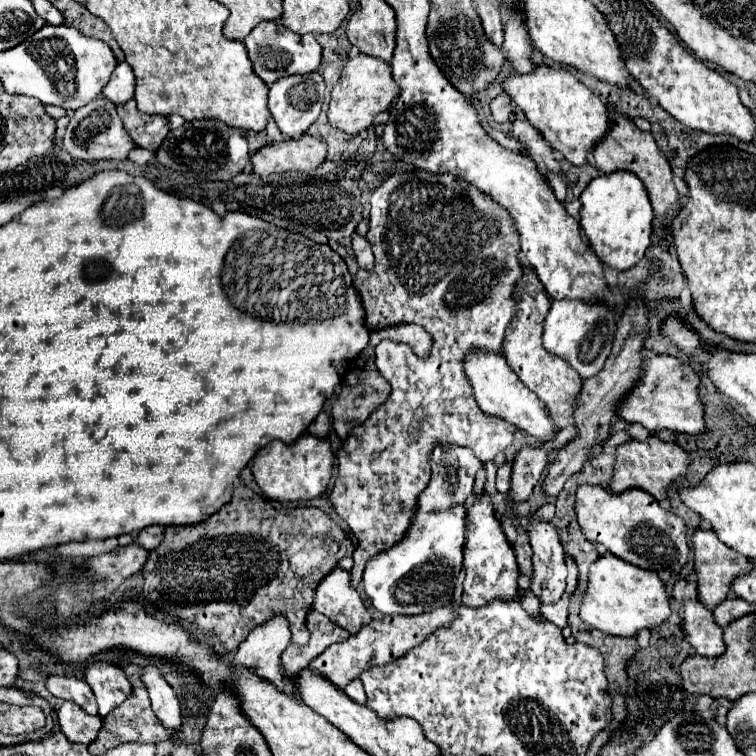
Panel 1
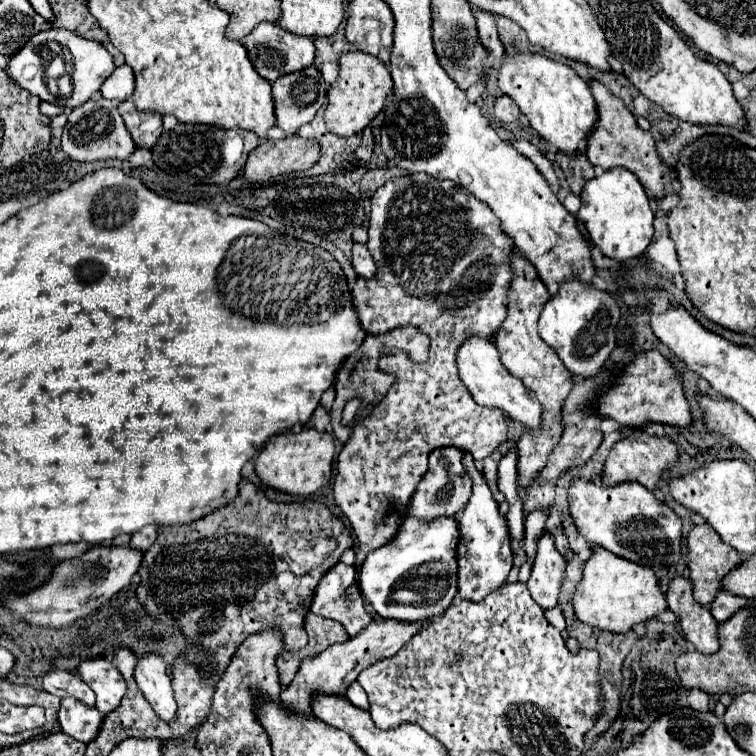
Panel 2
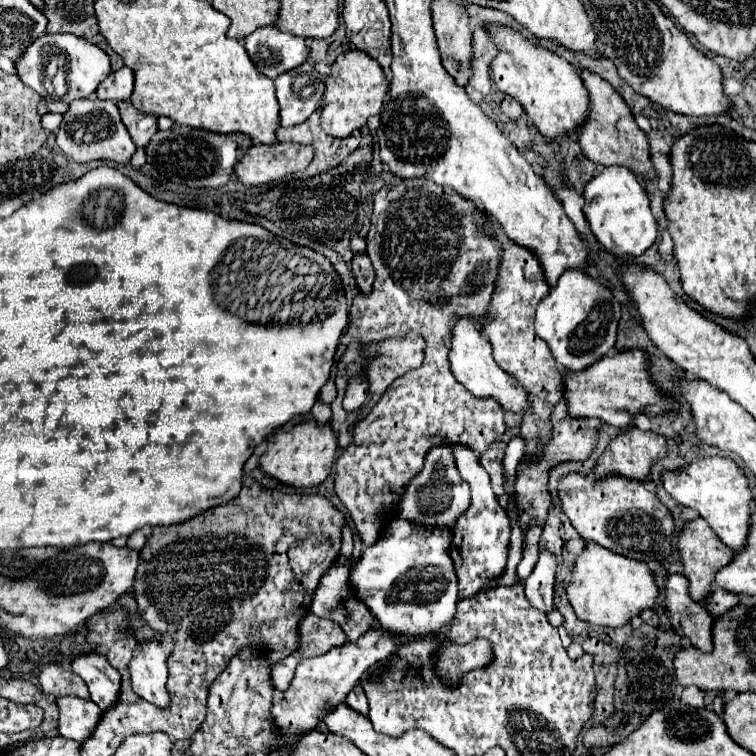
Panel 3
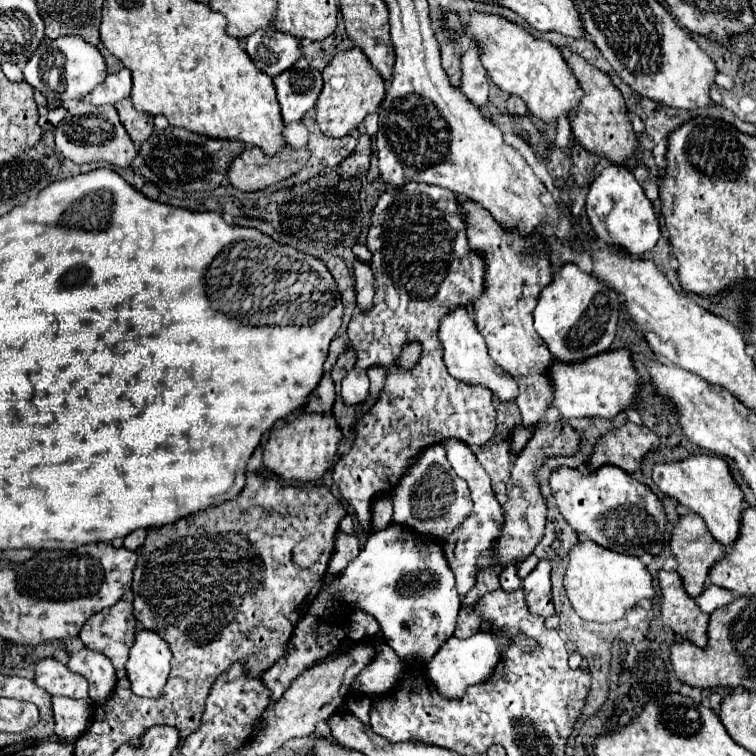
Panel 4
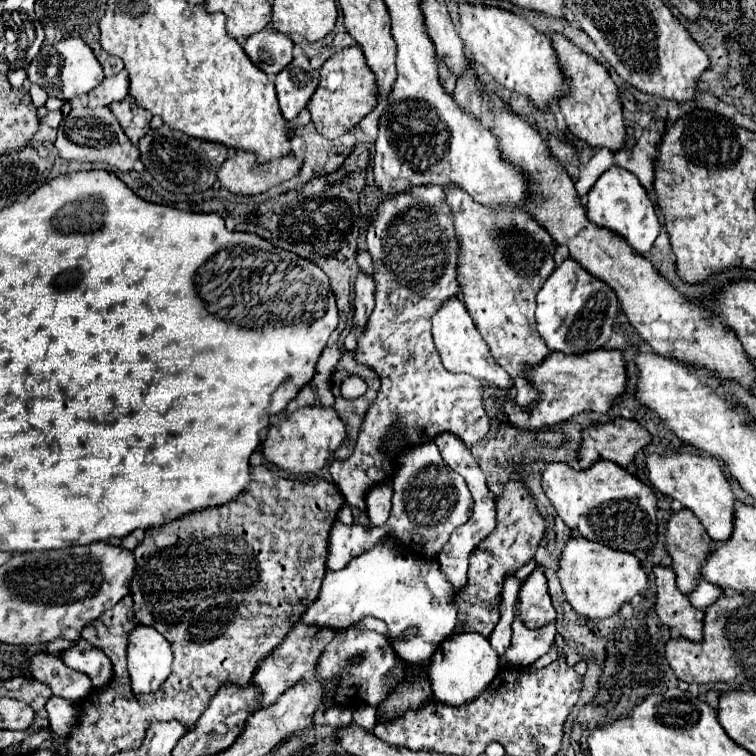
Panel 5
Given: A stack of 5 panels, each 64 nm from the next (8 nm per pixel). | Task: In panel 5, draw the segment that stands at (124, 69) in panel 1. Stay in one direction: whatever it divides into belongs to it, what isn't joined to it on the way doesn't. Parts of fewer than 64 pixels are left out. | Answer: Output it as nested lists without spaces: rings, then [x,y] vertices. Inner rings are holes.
[[[126,70],[104,78],[102,84],[98,84],[88,94],[88,106],[90,108],[108,106],[108,104],[112,104],[116,100],[122,100],[124,96],[128,96],[128,72]]]

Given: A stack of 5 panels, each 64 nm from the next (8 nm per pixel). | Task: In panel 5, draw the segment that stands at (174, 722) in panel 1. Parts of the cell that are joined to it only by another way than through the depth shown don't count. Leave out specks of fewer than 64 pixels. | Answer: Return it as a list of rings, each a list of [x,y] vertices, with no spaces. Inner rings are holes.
[[[140,624],[132,630],[128,640],[128,672],[134,694],[158,692],[172,664],[168,640],[154,628]]]

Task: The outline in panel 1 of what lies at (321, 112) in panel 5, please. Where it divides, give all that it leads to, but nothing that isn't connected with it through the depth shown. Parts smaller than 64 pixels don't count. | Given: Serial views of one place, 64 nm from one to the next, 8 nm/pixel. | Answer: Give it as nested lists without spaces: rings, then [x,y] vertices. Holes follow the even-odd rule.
[[[358,54],[354,58],[348,58],[348,62],[342,68],[342,78],[332,90],[332,100],[328,108],[328,120],[338,130],[344,130],[346,134],[360,134],[362,130],[370,128],[374,124],[376,114],[386,112],[394,98],[398,98],[400,88],[392,78],[392,68],[382,58],[374,58],[368,54]]]

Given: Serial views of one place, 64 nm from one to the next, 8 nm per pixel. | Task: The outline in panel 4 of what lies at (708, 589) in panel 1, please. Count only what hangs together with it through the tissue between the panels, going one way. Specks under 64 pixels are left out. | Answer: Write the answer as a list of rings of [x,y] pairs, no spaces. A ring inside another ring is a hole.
[[[688,514],[688,516],[682,516],[674,528],[674,534],[672,534],[672,542],[670,542],[670,548],[678,560],[678,574],[682,576],[684,580],[684,590],[696,598],[704,592],[706,588],[706,578],[712,570],[714,564],[718,564],[720,560],[724,560],[726,552],[722,548],[720,542],[714,540],[714,536],[710,534],[708,526],[704,524],[704,520],[698,516],[698,514]]]

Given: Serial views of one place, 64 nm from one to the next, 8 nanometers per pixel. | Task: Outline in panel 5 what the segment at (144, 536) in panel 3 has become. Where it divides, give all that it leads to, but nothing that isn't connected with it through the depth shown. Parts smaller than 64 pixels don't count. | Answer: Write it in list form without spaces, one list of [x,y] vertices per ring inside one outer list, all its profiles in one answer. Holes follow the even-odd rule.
[[[134,530],[132,534],[128,534],[126,538],[122,538],[122,548],[128,548],[128,550],[134,550],[144,538],[144,530]]]

